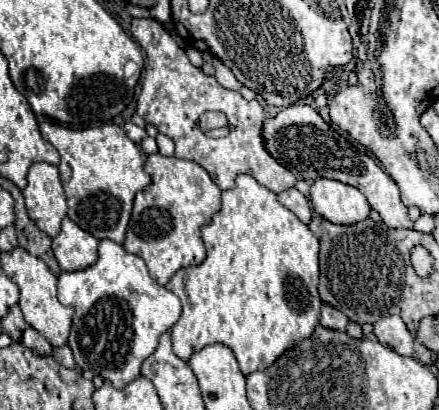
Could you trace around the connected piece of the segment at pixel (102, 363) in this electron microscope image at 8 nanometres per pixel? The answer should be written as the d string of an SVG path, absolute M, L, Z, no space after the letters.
M103 239L99 241L99 259L95 265L67 273L63 271L59 277L59 301L63 305L71 305L75 309L73 327L69 335L69 347L75 355L75 363L79 367L91 369L95 375L109 381L115 389L123 389L133 383L141 375L143 361L157 349L161 333L169 331L181 317L181 301L169 289L157 285L145 267L145 261L137 255L127 253L115 241Z

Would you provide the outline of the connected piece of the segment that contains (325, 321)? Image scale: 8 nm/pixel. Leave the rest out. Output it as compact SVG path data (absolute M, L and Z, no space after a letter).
M323 305L321 311L321 325L333 331L345 331L347 327L347 317L343 313L339 313L337 309L333 309L331 305Z

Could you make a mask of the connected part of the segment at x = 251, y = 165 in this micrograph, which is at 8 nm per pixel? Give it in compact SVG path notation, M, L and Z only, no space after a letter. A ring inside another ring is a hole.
M133 19L131 35L147 55L145 81L137 101L137 113L159 133L173 139L177 159L189 159L199 163L223 191L233 189L235 177L241 173L251 175L259 185L275 193L295 187L295 175L277 161L273 161L273 157L265 153L265 145L261 145L259 125L265 119L265 109L257 99L247 101L237 91L221 87L215 77L209 77L201 69L193 67L187 59L187 53L173 41L173 37L159 21ZM205 111L221 111L227 115L229 123L233 123L227 137L211 139L201 133L195 121Z

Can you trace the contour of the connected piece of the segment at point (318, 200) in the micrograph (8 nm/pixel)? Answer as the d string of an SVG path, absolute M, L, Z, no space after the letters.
M317 179L311 185L311 205L313 209L331 223L353 225L369 217L371 205L367 197L341 181Z

